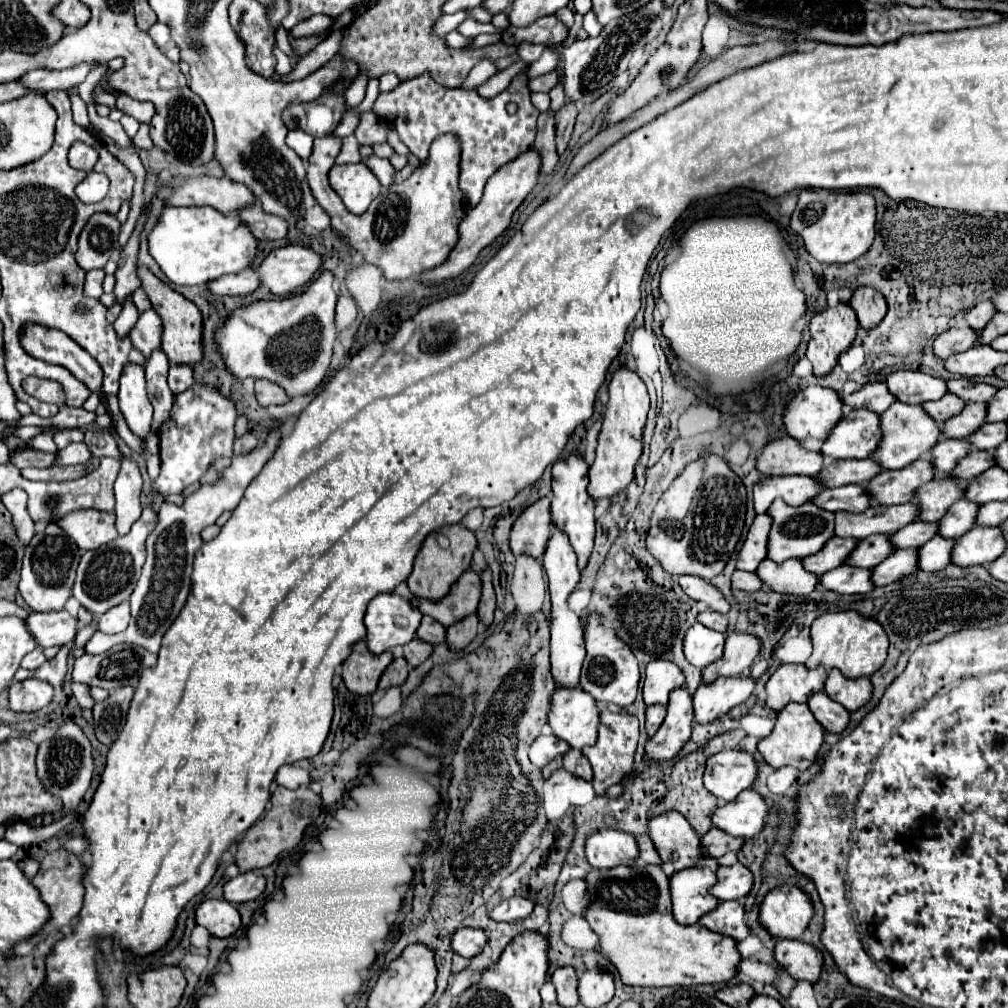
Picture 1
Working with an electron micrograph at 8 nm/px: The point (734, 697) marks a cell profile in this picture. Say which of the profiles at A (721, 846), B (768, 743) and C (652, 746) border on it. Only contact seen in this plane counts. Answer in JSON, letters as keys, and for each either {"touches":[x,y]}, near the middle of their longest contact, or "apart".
{"A":"apart","B":"apart","C":{"touches":[692,709]}}

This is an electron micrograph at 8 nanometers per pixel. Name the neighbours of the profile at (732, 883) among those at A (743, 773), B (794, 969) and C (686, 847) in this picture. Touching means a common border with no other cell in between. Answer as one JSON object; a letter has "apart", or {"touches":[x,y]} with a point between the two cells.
{"A":"apart","B":"apart","C":"apart"}

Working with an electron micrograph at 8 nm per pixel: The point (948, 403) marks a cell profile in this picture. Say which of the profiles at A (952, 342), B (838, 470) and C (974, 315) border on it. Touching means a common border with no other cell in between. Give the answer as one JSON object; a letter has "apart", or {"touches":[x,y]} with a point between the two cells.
{"A":"apart","B":"apart","C":"apart"}

